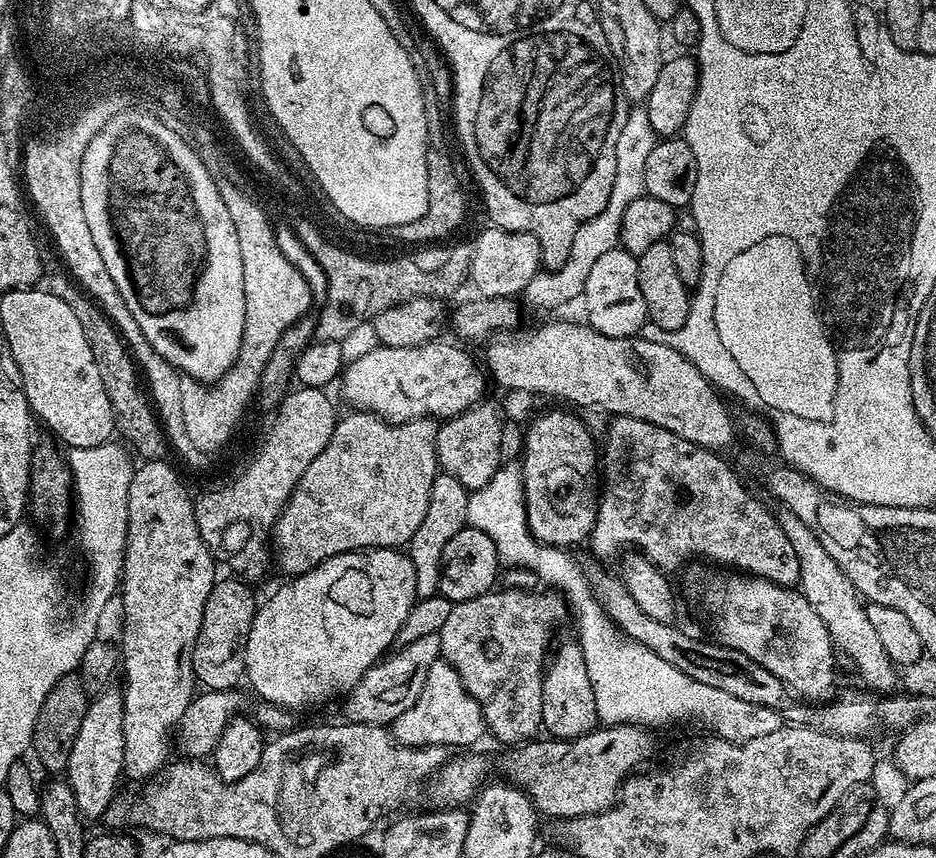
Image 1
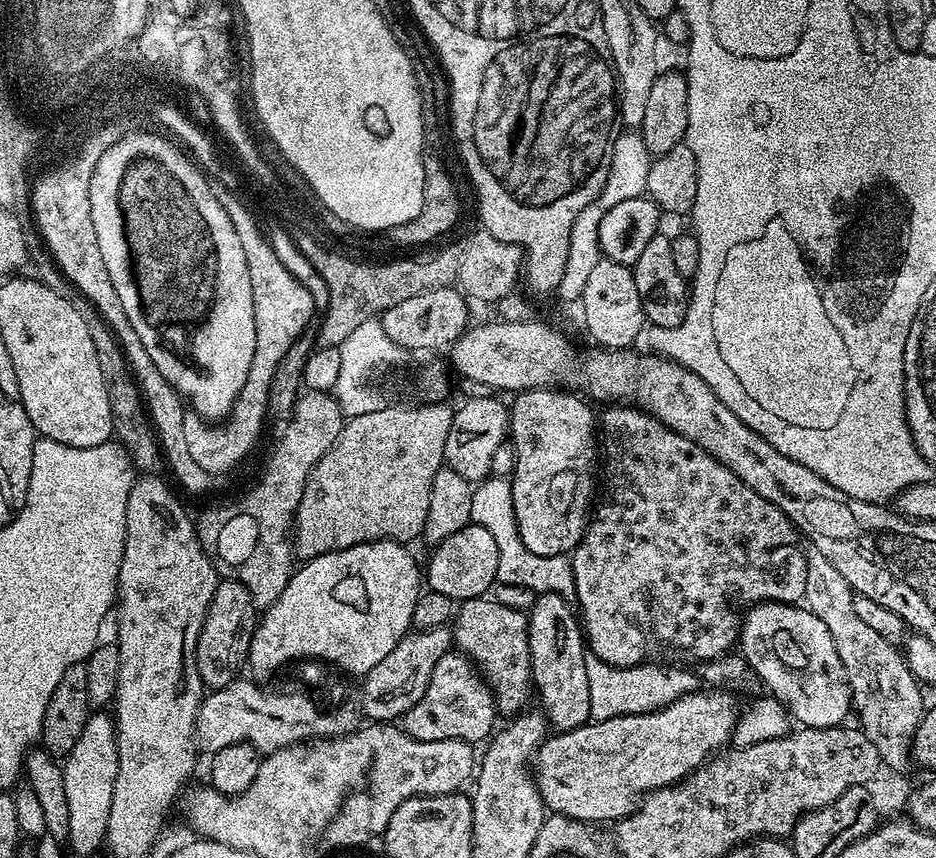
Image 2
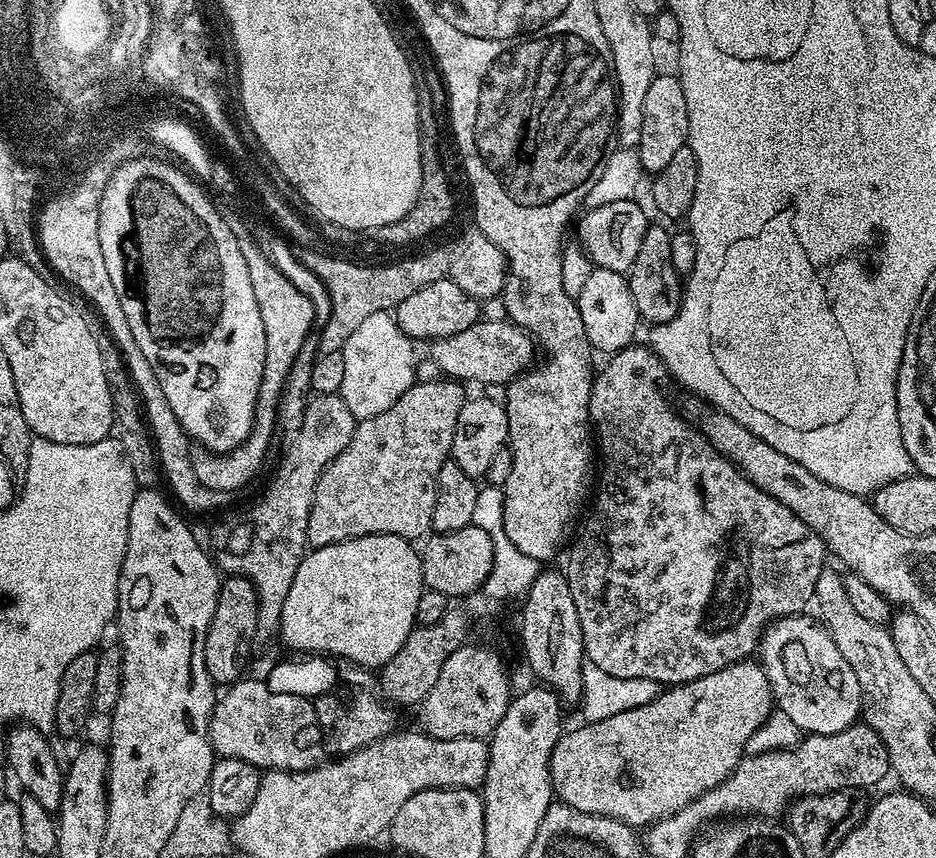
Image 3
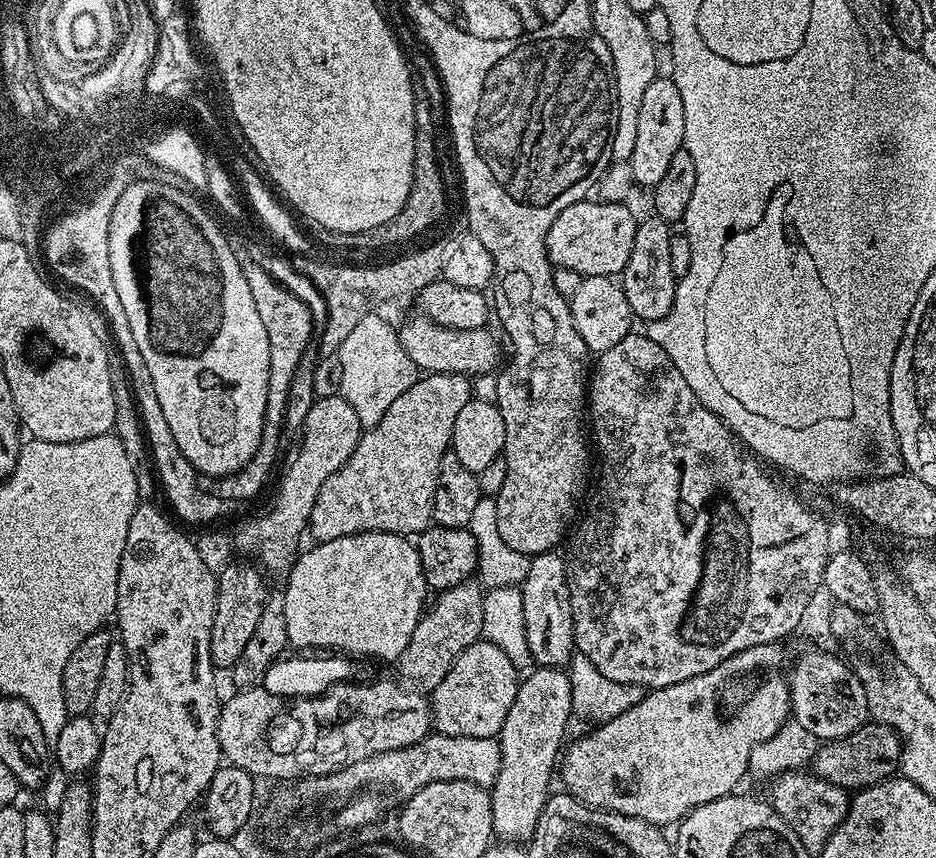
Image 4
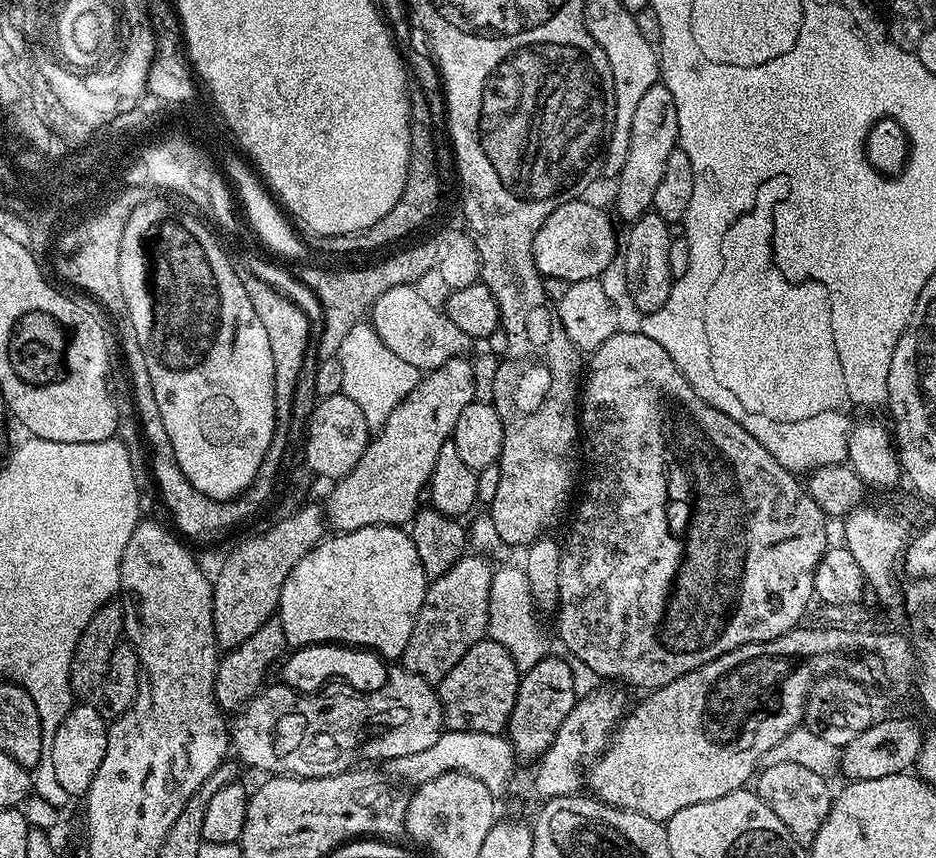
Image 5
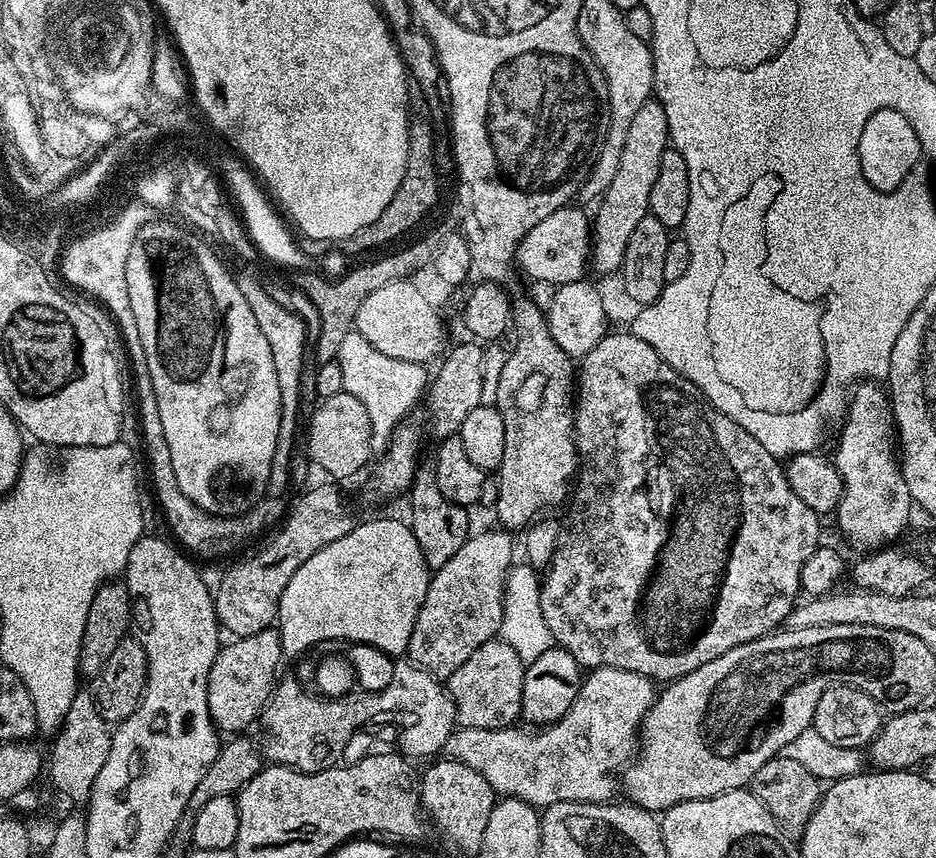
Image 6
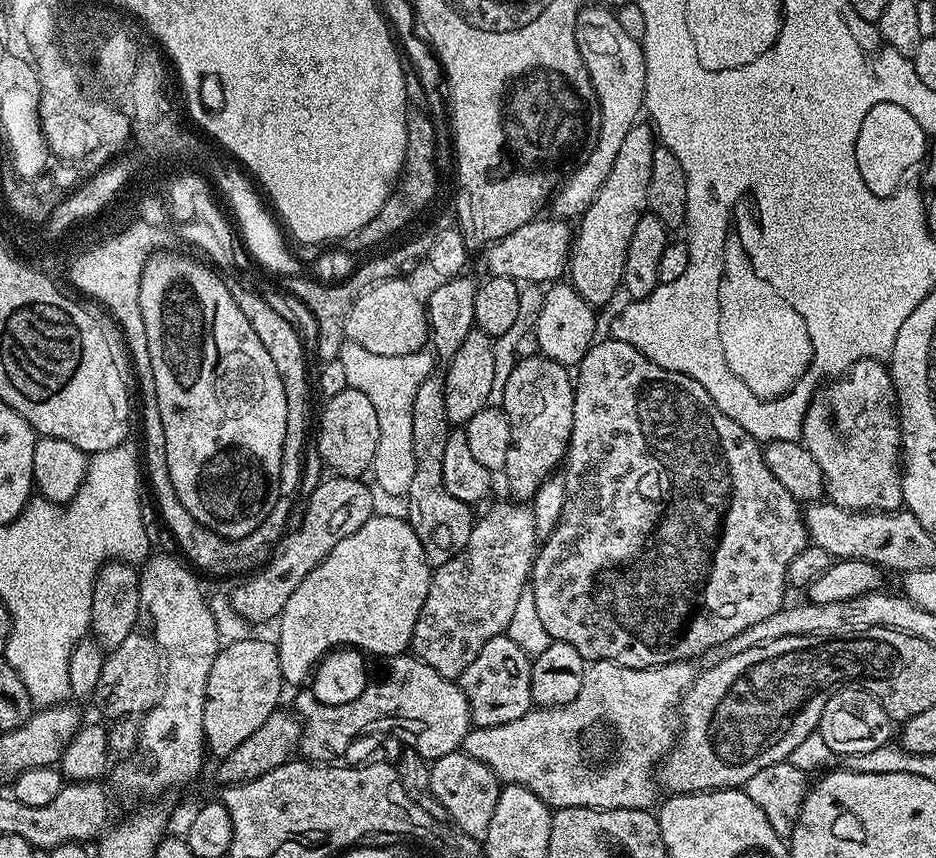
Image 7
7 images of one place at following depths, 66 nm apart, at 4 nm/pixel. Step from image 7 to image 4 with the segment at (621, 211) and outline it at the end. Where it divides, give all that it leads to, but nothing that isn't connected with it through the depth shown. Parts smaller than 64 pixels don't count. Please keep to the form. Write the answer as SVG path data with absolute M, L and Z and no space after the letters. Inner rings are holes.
M658 78L650 82L646 94L642 97L642 106L638 109L638 131L634 137L634 152L627 163L633 171L635 183L645 190L655 188L670 166L670 158L684 147L686 134L686 113L682 106L682 94L671 78Z

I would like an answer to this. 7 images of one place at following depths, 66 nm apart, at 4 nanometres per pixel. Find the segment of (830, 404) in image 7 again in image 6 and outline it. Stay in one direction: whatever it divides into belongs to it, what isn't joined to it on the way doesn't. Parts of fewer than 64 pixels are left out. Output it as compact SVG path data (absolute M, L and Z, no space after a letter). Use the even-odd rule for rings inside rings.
M876 382L857 383L839 428L834 463L844 483L844 493L836 506L834 519L850 543L864 548L860 550L879 550L903 534L914 509L898 459L898 433L887 391Z

